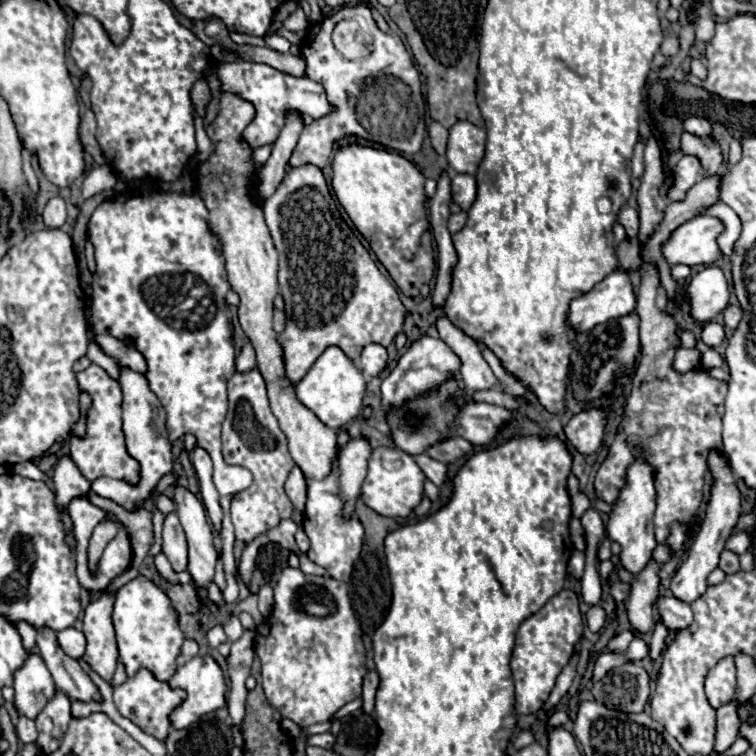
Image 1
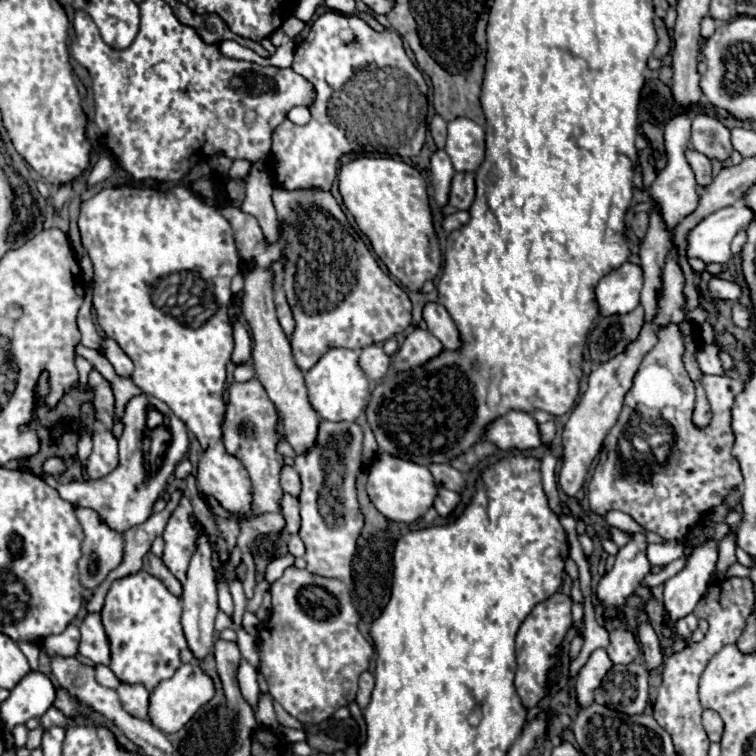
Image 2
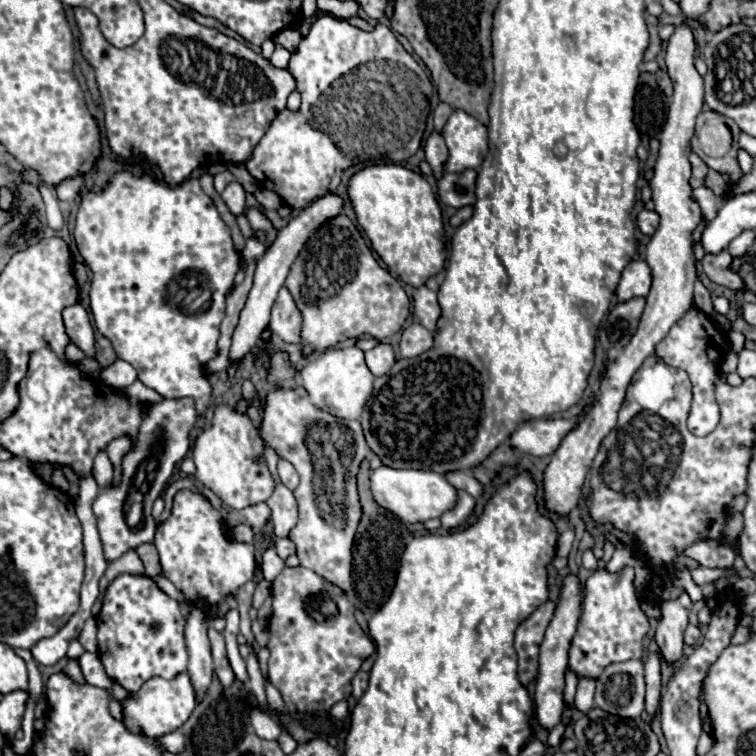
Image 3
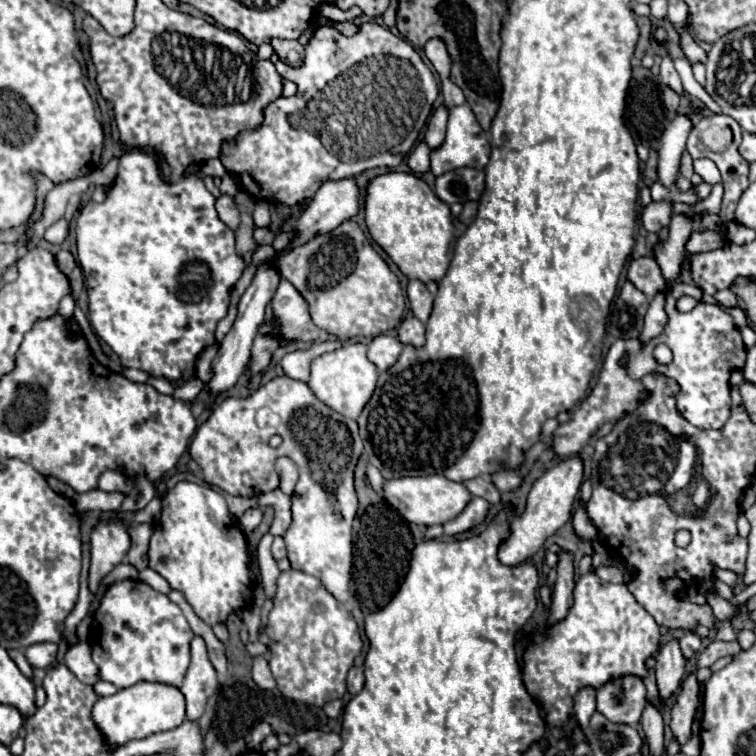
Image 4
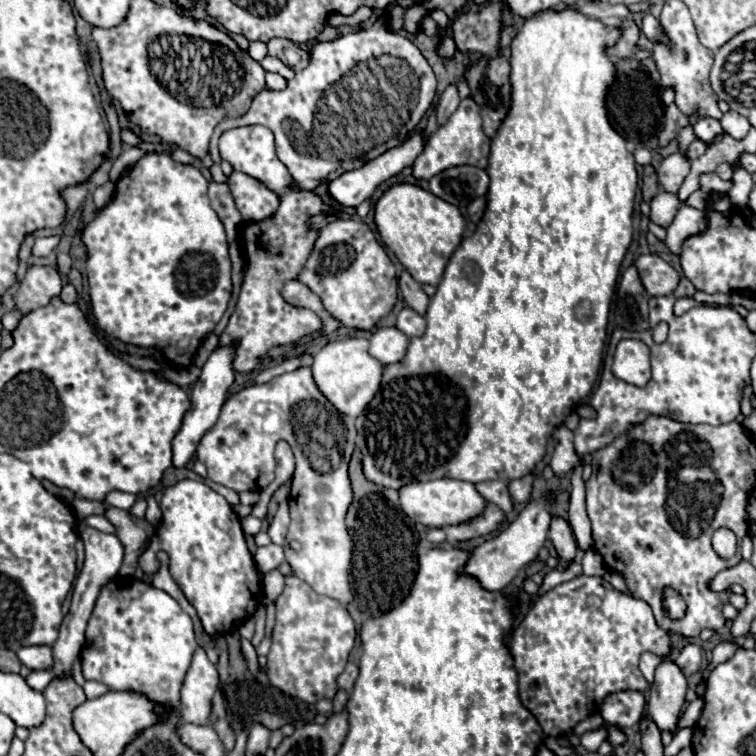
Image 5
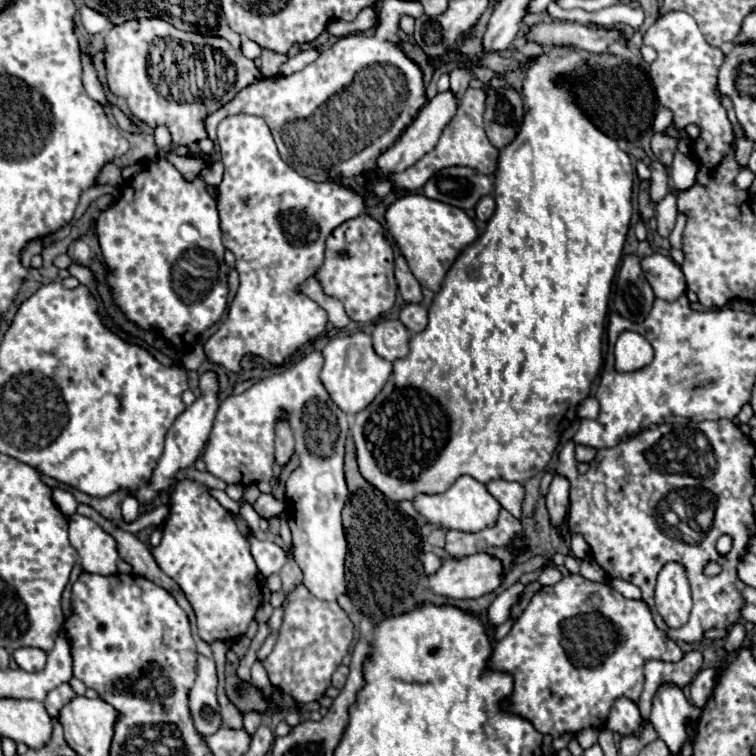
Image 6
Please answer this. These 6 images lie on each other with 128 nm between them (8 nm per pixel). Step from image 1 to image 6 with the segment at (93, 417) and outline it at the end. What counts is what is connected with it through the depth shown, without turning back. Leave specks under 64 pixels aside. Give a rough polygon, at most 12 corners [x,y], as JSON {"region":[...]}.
{"region":[[132,494],[122,500],[126,522],[140,514],[140,504]]}

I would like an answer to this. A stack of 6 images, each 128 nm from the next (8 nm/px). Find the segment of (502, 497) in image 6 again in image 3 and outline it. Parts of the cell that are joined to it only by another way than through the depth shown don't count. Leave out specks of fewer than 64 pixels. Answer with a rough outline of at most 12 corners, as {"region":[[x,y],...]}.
{"region":[[466,470],[444,474],[456,490],[466,490],[478,498],[480,482]]}

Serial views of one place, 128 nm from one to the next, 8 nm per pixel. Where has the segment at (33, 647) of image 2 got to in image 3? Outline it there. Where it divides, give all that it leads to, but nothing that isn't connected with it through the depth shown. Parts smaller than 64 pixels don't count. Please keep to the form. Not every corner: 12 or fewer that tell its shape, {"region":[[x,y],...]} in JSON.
{"region":[[14,650],[28,666],[32,696],[44,692],[44,682],[38,664],[30,650]]}

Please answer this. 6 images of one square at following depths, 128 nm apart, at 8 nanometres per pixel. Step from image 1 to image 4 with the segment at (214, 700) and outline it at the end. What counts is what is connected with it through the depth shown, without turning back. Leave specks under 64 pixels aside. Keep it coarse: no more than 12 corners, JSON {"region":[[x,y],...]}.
{"region":[[138,682],[100,698],[110,748],[178,728],[180,688]]}

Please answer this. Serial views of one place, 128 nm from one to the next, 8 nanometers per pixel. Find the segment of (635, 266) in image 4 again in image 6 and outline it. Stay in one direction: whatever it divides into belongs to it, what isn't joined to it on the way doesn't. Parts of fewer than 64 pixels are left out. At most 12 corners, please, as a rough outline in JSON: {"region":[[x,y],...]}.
{"region":[[654,252],[640,260],[656,298],[672,302],[686,290],[672,258]]}

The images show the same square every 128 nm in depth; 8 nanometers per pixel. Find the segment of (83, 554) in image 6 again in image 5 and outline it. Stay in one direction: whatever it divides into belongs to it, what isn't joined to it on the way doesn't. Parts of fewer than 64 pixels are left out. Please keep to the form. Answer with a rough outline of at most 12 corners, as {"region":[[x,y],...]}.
{"region":[[86,526],[86,560],[52,646],[54,666],[32,672],[43,692],[52,672],[70,676],[100,590],[120,570],[124,544]]}

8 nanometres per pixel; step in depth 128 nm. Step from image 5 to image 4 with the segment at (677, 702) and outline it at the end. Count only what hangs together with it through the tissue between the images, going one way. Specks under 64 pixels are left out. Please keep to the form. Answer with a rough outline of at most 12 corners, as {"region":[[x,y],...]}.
{"region":[[678,638],[660,646],[656,680],[660,698],[678,690],[684,656]]}

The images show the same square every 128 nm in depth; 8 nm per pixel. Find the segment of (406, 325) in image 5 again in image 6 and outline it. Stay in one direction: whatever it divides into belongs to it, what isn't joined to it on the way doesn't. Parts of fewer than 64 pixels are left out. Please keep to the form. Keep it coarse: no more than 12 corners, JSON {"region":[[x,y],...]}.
{"region":[[406,304],[400,322],[418,334],[428,326],[422,304]]}

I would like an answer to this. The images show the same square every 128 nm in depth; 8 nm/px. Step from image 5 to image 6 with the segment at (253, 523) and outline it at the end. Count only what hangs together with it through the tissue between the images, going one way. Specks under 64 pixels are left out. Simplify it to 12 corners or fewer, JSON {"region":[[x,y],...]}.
{"region":[[248,527],[258,572],[268,578],[286,562],[284,550],[272,540],[258,540]]}

